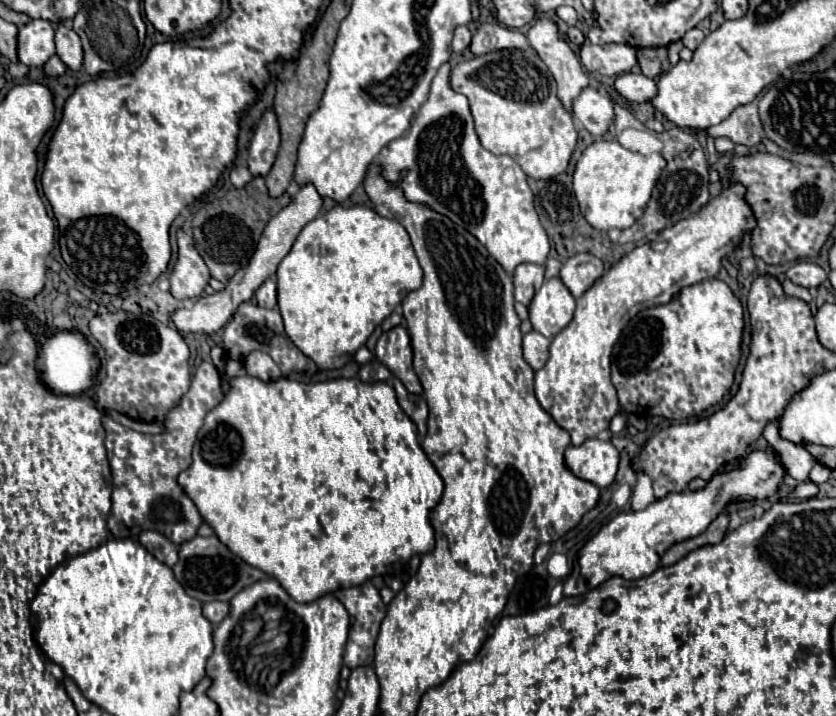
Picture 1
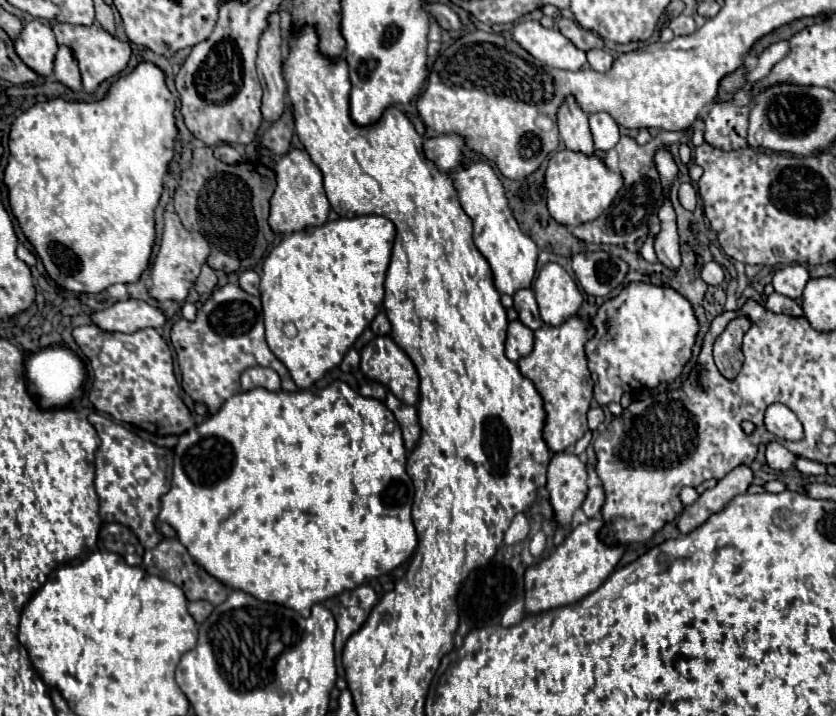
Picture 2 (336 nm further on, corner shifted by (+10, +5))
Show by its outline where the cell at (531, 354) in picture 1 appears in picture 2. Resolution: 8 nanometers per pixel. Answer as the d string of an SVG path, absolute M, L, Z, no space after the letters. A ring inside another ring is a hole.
M514 320L508 324L506 330L506 356L512 362L518 362L522 356L528 356L532 352L534 344L534 332L526 328L520 320Z

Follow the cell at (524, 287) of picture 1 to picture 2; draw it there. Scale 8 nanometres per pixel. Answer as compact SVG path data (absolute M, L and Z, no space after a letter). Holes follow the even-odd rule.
M518 290L514 294L514 308L518 312L518 320L524 326L528 326L530 330L538 330L544 326L540 314L538 314L538 306L536 306L532 290Z

